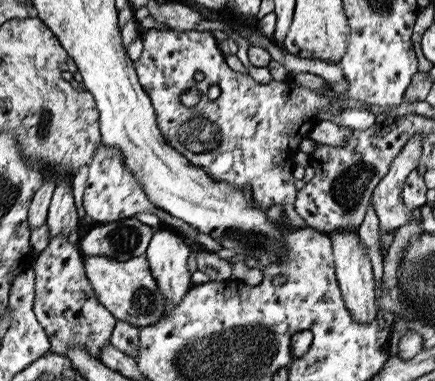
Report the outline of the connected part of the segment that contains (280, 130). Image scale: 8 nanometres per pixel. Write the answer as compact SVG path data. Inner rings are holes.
M148 29L142 31L142 41L144 49L142 55L136 59L134 69L138 73L138 79L144 87L144 91L150 95L156 117L158 117L158 129L162 129L166 141L174 151L182 153L184 157L190 159L192 165L204 167L208 175L212 175L216 181L228 181L230 185L238 187L248 187L254 193L254 201L260 207L272 207L272 205L282 205L284 215L282 223L292 227L292 229L302 229L304 219L296 215L294 201L296 201L296 187L294 187L294 177L292 177L292 167L294 155L298 153L298 141L308 139L314 125L318 125L322 119L318 115L332 115L336 117L338 113L344 111L344 105L340 101L340 95L350 95L350 83L344 77L340 83L326 83L324 91L316 89L310 91L306 87L300 87L294 83L292 75L288 75L282 81L270 81L266 85L256 83L250 75L236 73L230 69L226 63L226 55L222 53L218 41L214 39L212 31L172 31L172 29ZM210 85L218 85L222 89L222 97L212 101L206 101L206 91ZM188 89L196 89L200 93L200 101L194 107L186 107L180 103L180 95L186 93Z

